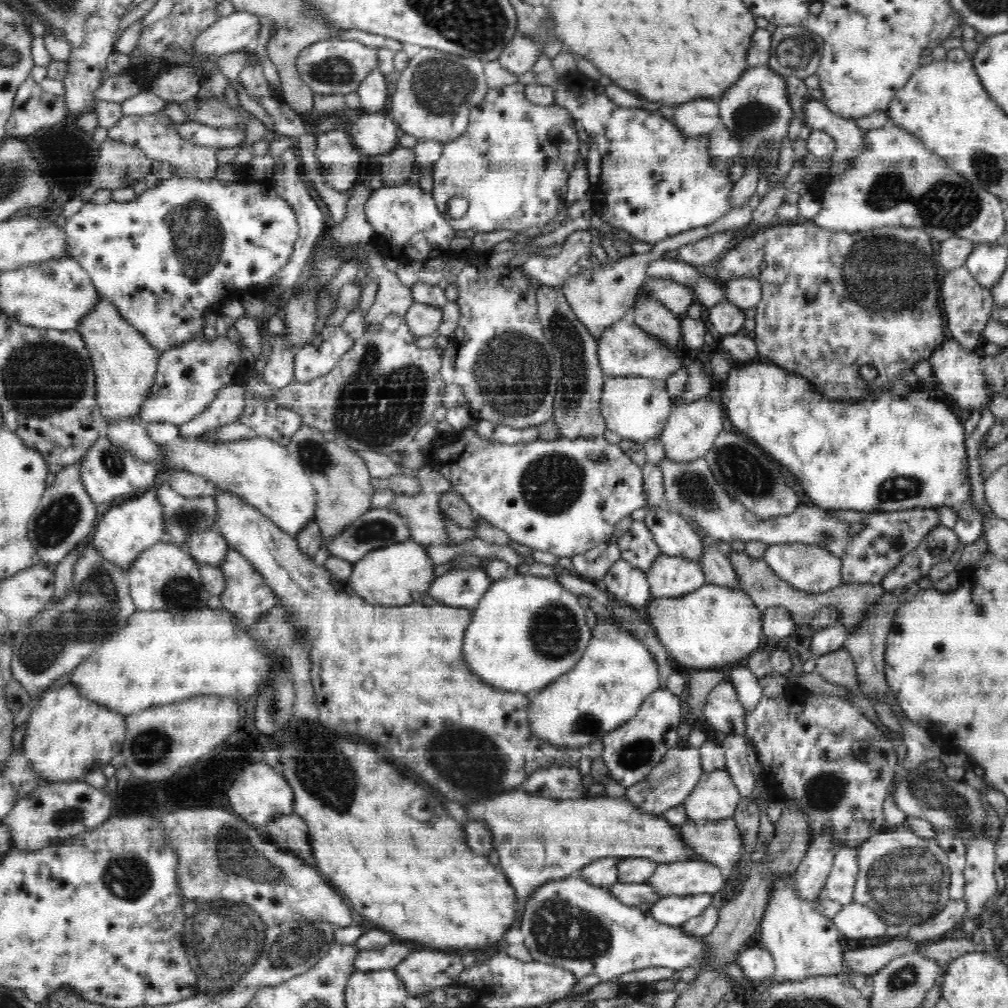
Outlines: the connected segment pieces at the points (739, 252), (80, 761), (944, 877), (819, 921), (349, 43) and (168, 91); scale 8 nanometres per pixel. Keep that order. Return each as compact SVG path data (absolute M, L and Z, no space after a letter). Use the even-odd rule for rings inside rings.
M778 220L772 226L768 226L766 230L756 230L756 232L746 232L742 234L734 242L734 246L727 248L721 252L715 261L716 274L718 278L728 281L736 278L750 277L758 279L759 286L762 287L762 300L755 306L755 330L753 332L754 339L757 344L758 353L772 360L775 365L786 369L799 378L804 378L810 384L814 384L822 394L823 398L829 402L840 402L844 404L858 404L862 400L876 399L868 398L868 396L878 396L884 388L888 388L888 382L894 380L898 376L898 372L912 368L918 360L928 360L932 358L937 348L942 346L944 340L944 318L942 318L942 310L940 310L940 286L938 286L938 274L934 270L934 262L930 264L934 252L930 246L930 239L921 229L906 228L898 225L885 225L882 228L870 229L866 231L857 231L850 233L845 231L834 231L819 228L812 222L797 221L786 222ZM812 294L814 300L810 301L806 296ZM864 364L874 364L874 368L878 370L878 380L876 382L866 382L860 378L858 370Z
M68 683L62 688L46 691L33 708L24 726L26 726L25 735L20 739L21 756L27 762L29 770L38 776L40 782L43 781L41 778L46 778L46 782L56 782L56 784L72 783L82 782L84 774L100 770L104 764L110 764L110 760L120 752L125 739L126 718L83 700Z
M899 827L872 835L857 847L857 851L859 873L853 892L854 902L870 908L883 923L896 924L898 918L902 918L906 924L922 924L946 908L952 899L946 898L951 884L949 859L935 839L925 839L908 828Z
M772 873L771 876L782 876L782 878L772 883L769 888L767 908L758 933L760 934L760 946L772 954L775 962L772 982L804 981L813 977L828 977L841 974L845 952L840 945L842 936L834 925L833 919L818 912L813 902L798 895L796 883L788 873Z
M319 40L299 52L295 61L295 72L310 91L332 97L346 96L352 92L357 93L360 84L370 72L379 68L378 56L379 49L365 46L358 40Z
M174 66L152 82L152 92L164 102L182 103L194 99L199 92L198 74L188 66Z

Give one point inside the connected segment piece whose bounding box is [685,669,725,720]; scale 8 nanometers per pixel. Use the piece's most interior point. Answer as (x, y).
(701, 681)

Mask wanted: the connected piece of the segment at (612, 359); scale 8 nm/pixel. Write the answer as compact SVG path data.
M631 316L608 325L597 340L597 355L605 378L646 378L670 384L670 380L678 376L678 372L686 372L687 350L682 342L668 343L646 332L634 322Z

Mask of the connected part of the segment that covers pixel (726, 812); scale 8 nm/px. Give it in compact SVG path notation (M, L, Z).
M726 769L705 771L684 802L687 818L694 824L730 819L741 799L738 787Z

